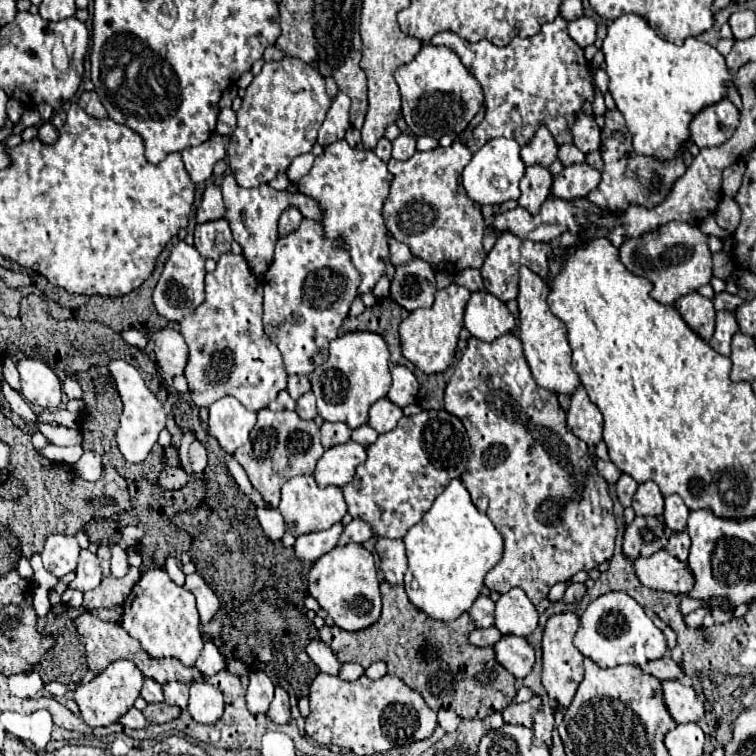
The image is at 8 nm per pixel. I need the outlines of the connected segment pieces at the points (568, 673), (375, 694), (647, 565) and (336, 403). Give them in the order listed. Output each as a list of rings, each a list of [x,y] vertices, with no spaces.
[[[575,613],[553,615],[543,631],[543,687],[551,699],[557,699],[559,705],[569,707],[573,695],[583,679],[583,655],[573,645],[573,637],[579,629],[579,617]]]
[[[319,673],[309,687],[309,705],[311,713],[305,719],[307,737],[321,745],[347,747],[355,755],[385,753],[393,747],[411,745],[431,737],[437,727],[437,713],[395,675],[385,675],[377,681],[365,675],[357,681],[341,681],[339,677]]]
[[[665,549],[653,553],[651,557],[635,559],[633,567],[639,581],[649,589],[685,595],[695,585],[695,577],[689,565],[679,561],[677,557],[667,555]]]
[[[355,331],[339,335],[329,343],[329,359],[311,373],[313,393],[317,397],[319,415],[325,421],[343,421],[349,429],[367,423],[369,407],[383,399],[391,387],[389,349],[381,335]]]

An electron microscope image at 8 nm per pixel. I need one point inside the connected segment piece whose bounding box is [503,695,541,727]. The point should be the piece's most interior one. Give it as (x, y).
(517, 713)

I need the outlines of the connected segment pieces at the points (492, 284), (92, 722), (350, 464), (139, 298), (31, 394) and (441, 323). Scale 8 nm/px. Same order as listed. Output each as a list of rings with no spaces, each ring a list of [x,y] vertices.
[[[501,233],[497,243],[493,245],[493,249],[487,253],[485,263],[481,267],[481,277],[483,277],[483,285],[489,293],[493,293],[497,299],[501,299],[503,303],[517,299],[517,291],[519,291],[519,283],[517,283],[517,275],[519,275],[519,267],[527,265],[531,267],[531,271],[541,271],[541,277],[547,277],[547,265],[551,259],[551,249],[559,249],[553,247],[551,243],[535,243],[535,241],[523,241],[519,237],[515,237],[513,233]]]
[[[131,661],[111,663],[103,673],[93,677],[89,683],[81,683],[77,689],[73,689],[73,701],[77,703],[81,717],[89,727],[111,725],[111,723],[117,723],[119,717],[133,707],[143,687],[143,681],[145,681],[145,675],[137,669],[135,663]]]
[[[355,441],[335,445],[321,455],[313,477],[319,487],[329,487],[329,485],[343,487],[353,479],[357,465],[363,463],[365,459],[367,459],[365,447]]]
[[[173,239],[173,241],[163,249],[163,253],[161,253],[159,259],[157,259],[155,271],[151,273],[151,277],[149,277],[139,289],[135,289],[135,291],[131,291],[131,293],[127,293],[127,295],[123,295],[123,297],[99,297],[99,295],[89,297],[89,301],[87,301],[81,309],[75,311],[75,317],[81,319],[81,321],[101,321],[101,323],[113,327],[115,331],[125,331],[125,329],[151,331],[151,329],[163,329],[163,327],[167,327],[167,321],[165,321],[163,317],[159,317],[157,311],[153,309],[151,293],[153,293],[153,289],[155,289],[155,285],[157,285],[157,281],[159,281],[159,275],[161,275],[161,271],[163,271],[163,265],[165,265],[169,253],[171,253],[171,247],[173,247],[177,241],[179,241],[179,239]]]
[[[25,353],[17,355],[17,369],[21,375],[21,395],[43,409],[57,409],[61,403],[61,383],[51,367]]]
[[[451,283],[435,293],[435,303],[431,307],[415,309],[407,319],[401,321],[399,335],[401,335],[403,355],[415,367],[419,367],[425,373],[443,373],[451,365],[457,349],[457,339],[463,329],[463,311],[469,301],[469,295],[471,295],[469,289]]]

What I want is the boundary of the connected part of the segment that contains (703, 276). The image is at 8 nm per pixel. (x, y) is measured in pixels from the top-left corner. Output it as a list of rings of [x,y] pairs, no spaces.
[[[671,221],[655,231],[643,233],[641,237],[631,237],[619,247],[619,257],[631,273],[639,273],[639,263],[651,281],[651,297],[659,303],[673,305],[679,297],[697,291],[701,285],[707,285],[713,277],[711,271],[711,251],[707,247],[707,235],[699,229],[699,225]]]

